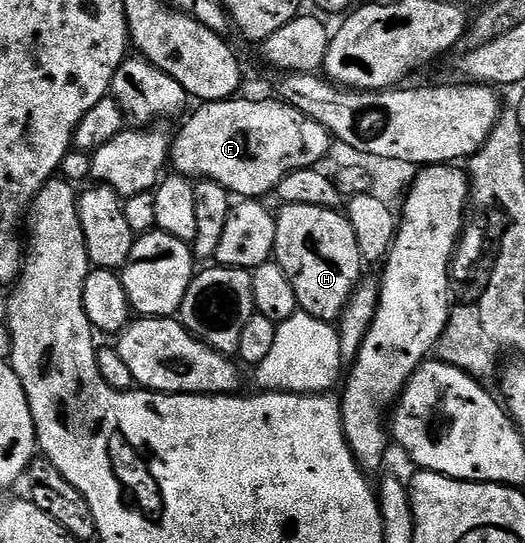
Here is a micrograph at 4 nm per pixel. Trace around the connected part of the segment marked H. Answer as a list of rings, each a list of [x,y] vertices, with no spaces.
[[[286,204],[280,210],[282,212],[276,213],[277,229],[273,256],[276,264],[283,270],[283,274],[287,274],[287,282],[291,282],[291,290],[295,290],[298,309],[317,319],[328,322],[340,321],[343,310],[349,304],[351,294],[363,279],[361,273],[363,261],[359,254],[359,242],[355,242],[355,230],[351,226],[348,215],[332,208],[302,204]]]

